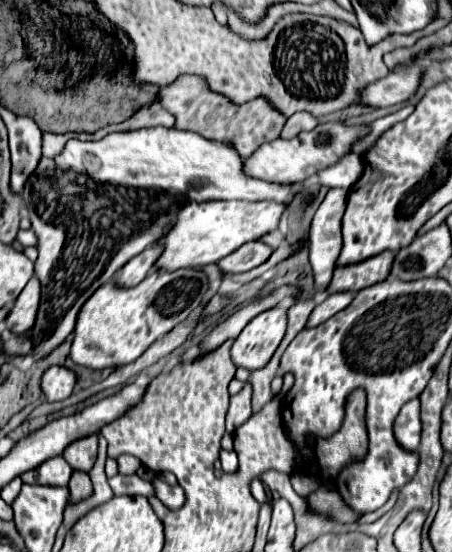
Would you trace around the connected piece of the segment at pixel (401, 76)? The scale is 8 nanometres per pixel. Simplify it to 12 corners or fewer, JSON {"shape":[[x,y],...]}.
{"shape":[[397,70],[363,90],[361,104],[407,102],[425,70]]}

